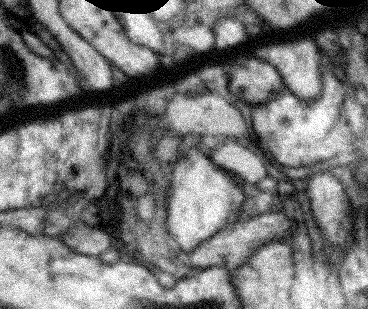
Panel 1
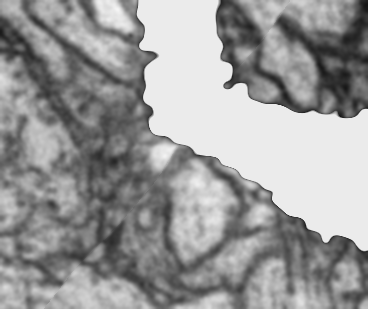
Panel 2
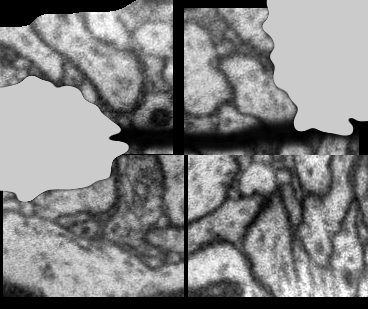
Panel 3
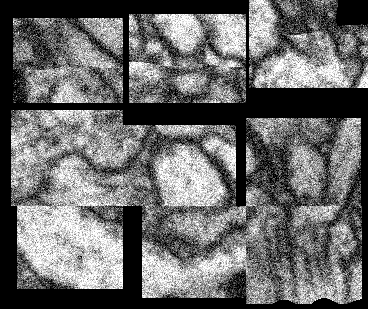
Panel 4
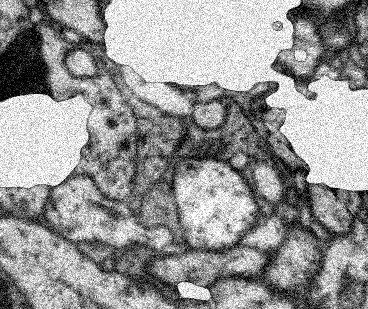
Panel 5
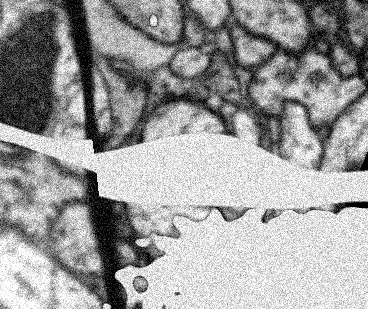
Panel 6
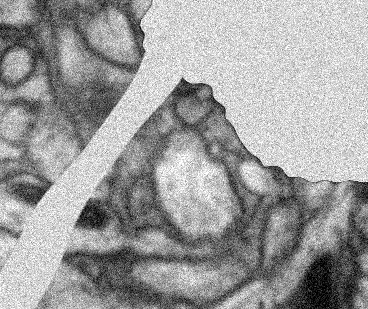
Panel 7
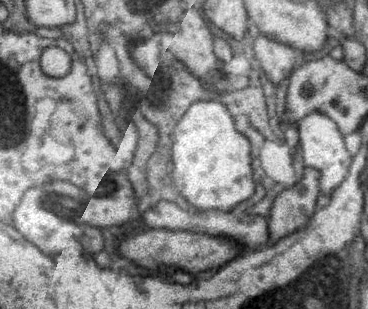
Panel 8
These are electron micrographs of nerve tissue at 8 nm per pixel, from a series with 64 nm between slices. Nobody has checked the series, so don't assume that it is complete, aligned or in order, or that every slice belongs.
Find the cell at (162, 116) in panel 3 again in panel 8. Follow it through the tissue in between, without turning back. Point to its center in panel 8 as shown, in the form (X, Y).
(223, 51)

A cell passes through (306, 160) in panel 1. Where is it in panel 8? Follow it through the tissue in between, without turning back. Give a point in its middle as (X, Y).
(329, 86)

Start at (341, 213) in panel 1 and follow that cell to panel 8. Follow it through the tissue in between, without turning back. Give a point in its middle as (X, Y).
(323, 148)

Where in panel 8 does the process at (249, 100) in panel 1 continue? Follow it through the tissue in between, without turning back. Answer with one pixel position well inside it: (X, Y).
(277, 60)

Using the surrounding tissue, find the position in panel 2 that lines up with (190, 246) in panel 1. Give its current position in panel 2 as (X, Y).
(191, 265)

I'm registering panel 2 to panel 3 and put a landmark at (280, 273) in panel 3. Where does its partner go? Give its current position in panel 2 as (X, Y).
(276, 301)

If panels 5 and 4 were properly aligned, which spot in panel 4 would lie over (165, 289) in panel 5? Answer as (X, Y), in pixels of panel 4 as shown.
(174, 244)

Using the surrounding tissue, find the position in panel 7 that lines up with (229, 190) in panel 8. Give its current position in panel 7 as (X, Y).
(215, 210)

